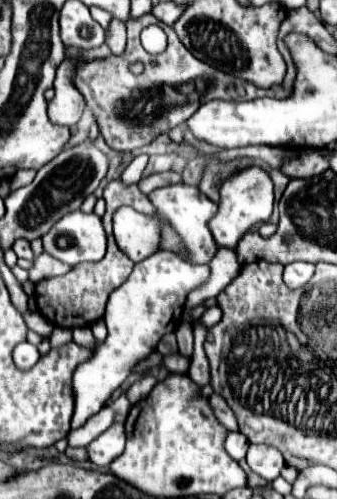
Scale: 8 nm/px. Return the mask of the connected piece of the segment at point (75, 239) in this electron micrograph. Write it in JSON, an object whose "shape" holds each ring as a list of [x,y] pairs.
{"shape":[[[74,211],[62,217],[42,241],[48,255],[72,267],[84,261],[100,261],[106,253],[106,231],[102,219],[84,211]]]}

